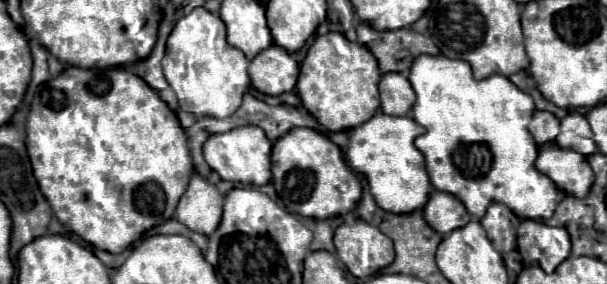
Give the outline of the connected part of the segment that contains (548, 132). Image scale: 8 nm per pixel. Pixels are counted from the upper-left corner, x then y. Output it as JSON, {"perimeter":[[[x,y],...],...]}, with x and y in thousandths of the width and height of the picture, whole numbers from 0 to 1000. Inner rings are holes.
{"perimeter":[[[885,391],[878,405],[871,461],[875,461],[875,475],[881,482],[881,496],[888,511],[908,504],[921,475],[921,419],[904,391]]]}

